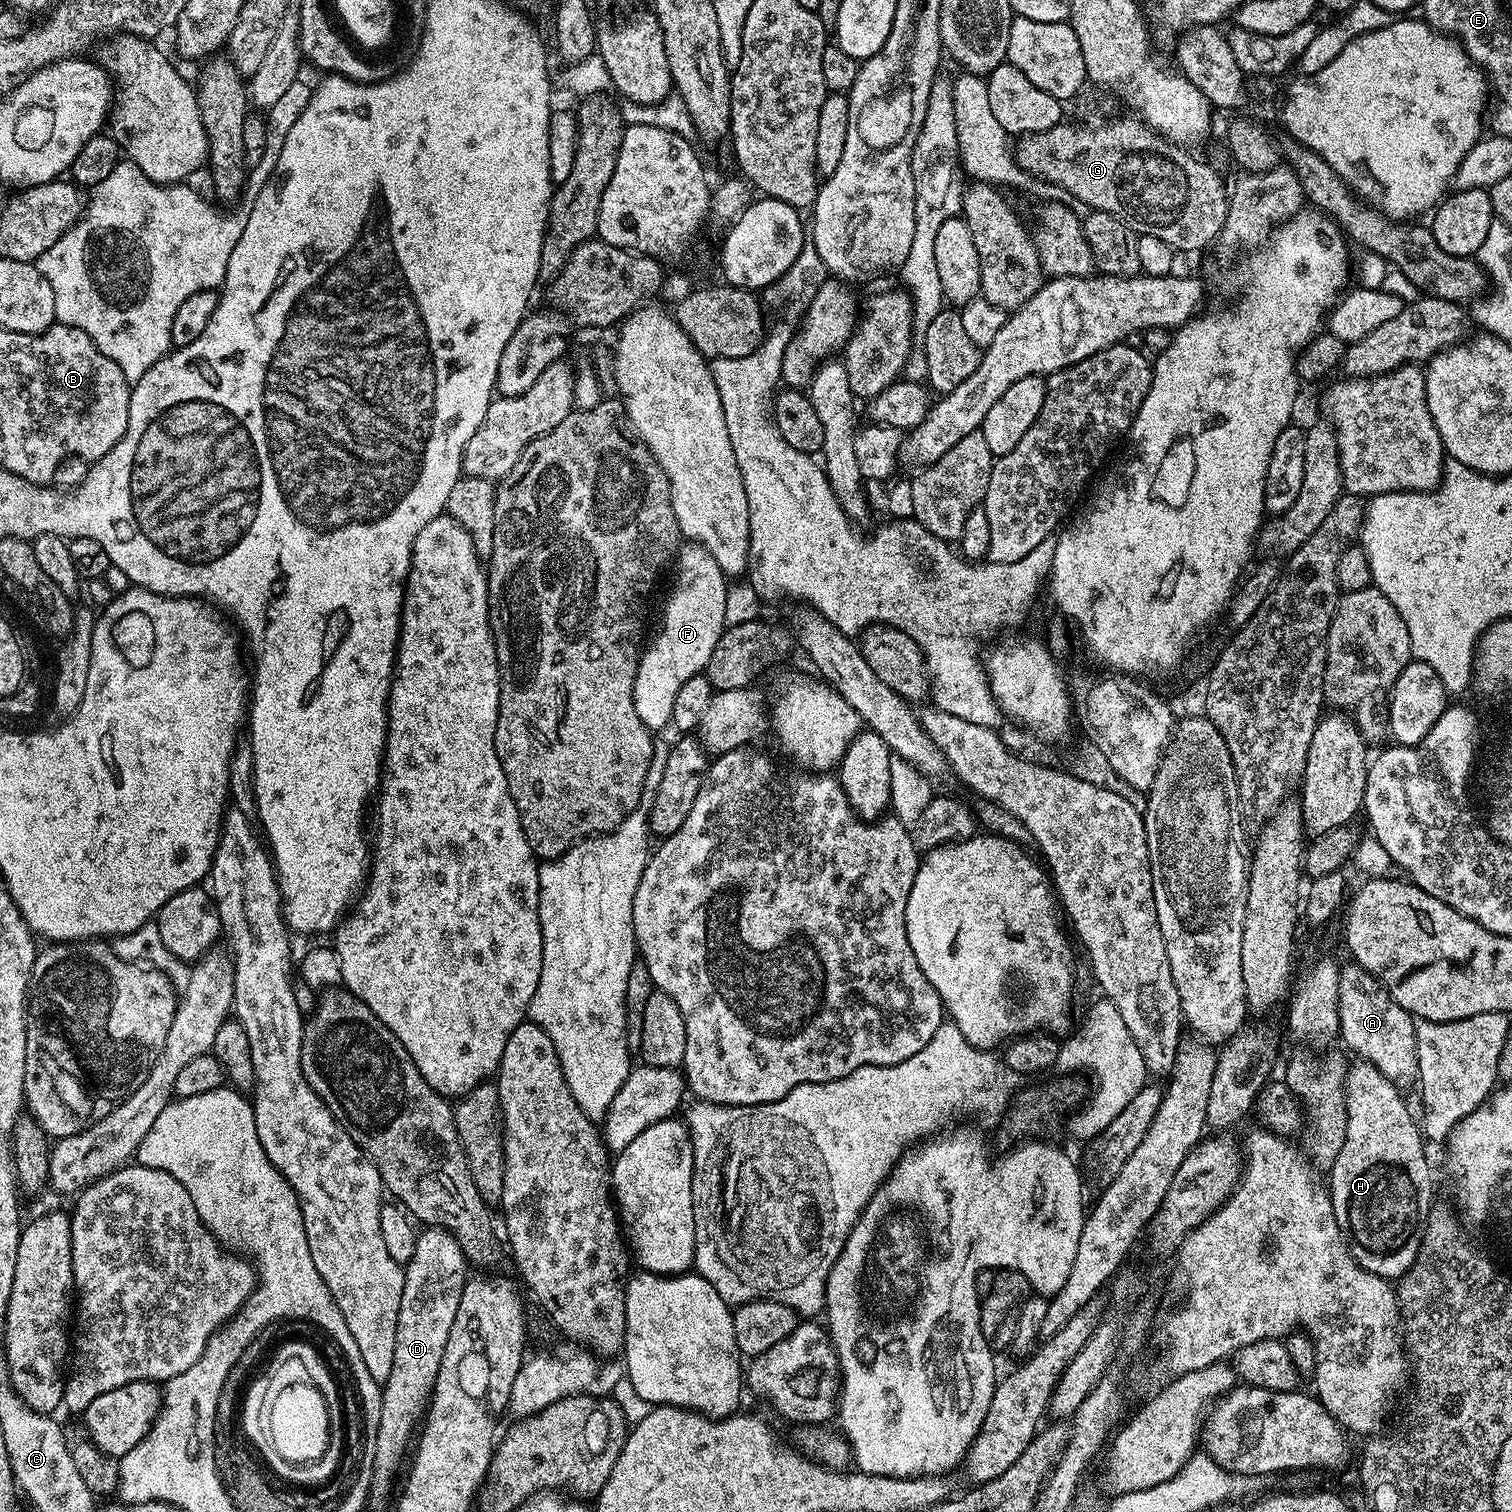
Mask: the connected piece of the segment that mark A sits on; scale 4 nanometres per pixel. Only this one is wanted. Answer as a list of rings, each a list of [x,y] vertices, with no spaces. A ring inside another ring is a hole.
[[[1348,962],[1348,965],[1345,963],[1340,969],[1340,981],[1338,982],[1338,1018],[1340,1019],[1340,1031],[1338,1033],[1339,1039],[1344,1039],[1343,1047],[1347,1049],[1349,1053],[1353,1052],[1353,1057],[1359,1058],[1366,1061],[1368,1064],[1372,1064],[1378,1069],[1386,1078],[1392,1080],[1393,1084],[1397,1086],[1405,1086],[1417,1079],[1418,1073],[1416,1070],[1416,1025],[1417,1021],[1413,1016],[1410,1015],[1406,1010],[1402,1010],[1402,1006],[1398,1006],[1398,1002],[1394,1002],[1394,998],[1390,998],[1388,989],[1383,987],[1377,979],[1377,977],[1372,976],[1368,971],[1362,966],[1358,966],[1354,962]]]

